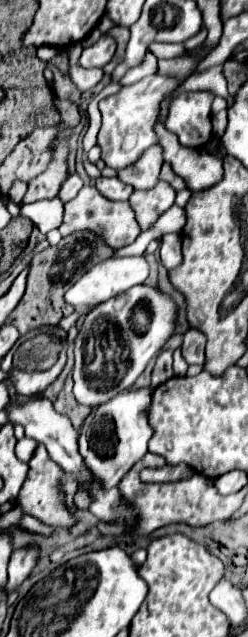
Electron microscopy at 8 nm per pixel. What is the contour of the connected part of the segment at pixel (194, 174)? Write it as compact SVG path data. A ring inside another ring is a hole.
M167 99L162 101L160 116L154 126L158 144L164 148L164 160L172 164L174 172L186 180L192 192L214 186L222 178L222 160L204 150L182 148L178 137L163 125L169 102Z

